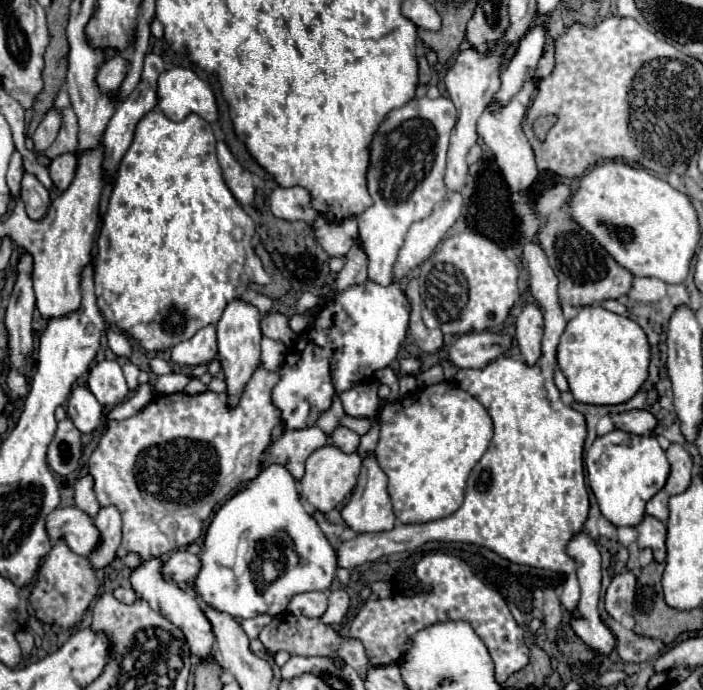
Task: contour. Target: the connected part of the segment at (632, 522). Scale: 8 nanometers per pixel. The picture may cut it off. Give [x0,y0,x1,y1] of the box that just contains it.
[585,430,669,526]

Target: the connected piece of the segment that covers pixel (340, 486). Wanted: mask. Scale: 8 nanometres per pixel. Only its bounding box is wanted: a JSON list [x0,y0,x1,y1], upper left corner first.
[301,446,361,512]

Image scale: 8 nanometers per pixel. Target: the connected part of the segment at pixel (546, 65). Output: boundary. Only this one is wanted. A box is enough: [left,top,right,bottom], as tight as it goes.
[535,40,555,82]

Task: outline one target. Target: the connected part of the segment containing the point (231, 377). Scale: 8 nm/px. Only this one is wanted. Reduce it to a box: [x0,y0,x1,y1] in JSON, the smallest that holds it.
[217,300,261,408]

